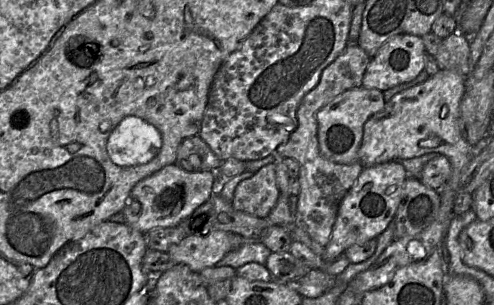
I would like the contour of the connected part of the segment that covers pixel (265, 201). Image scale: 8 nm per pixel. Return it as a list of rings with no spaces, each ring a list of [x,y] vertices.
[[[270,163],[237,185],[231,204],[238,211],[266,219],[279,197],[276,164]]]

